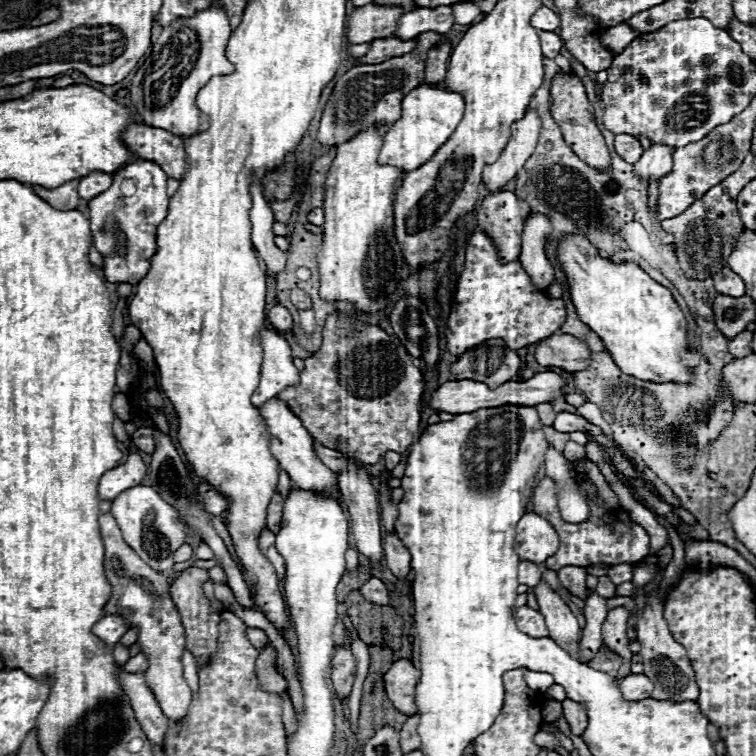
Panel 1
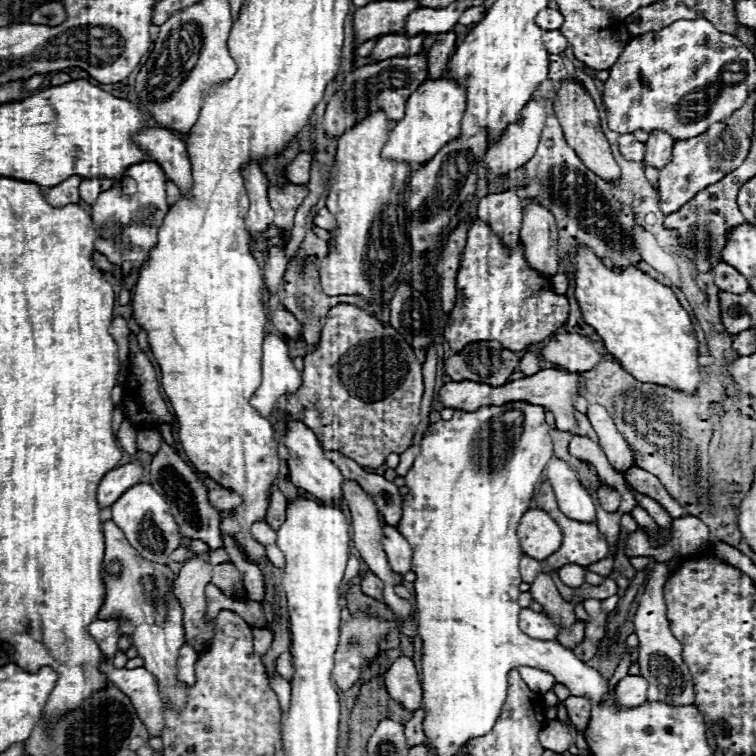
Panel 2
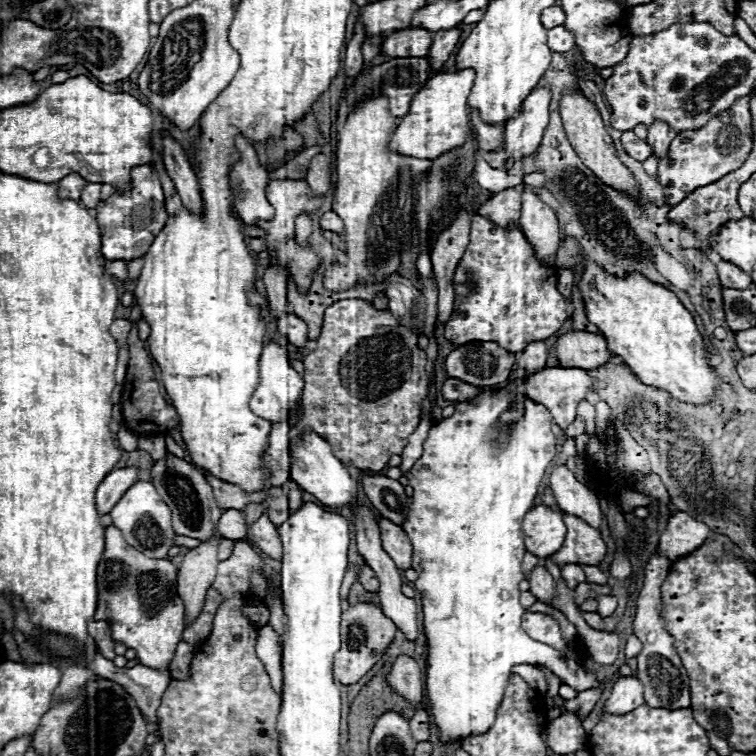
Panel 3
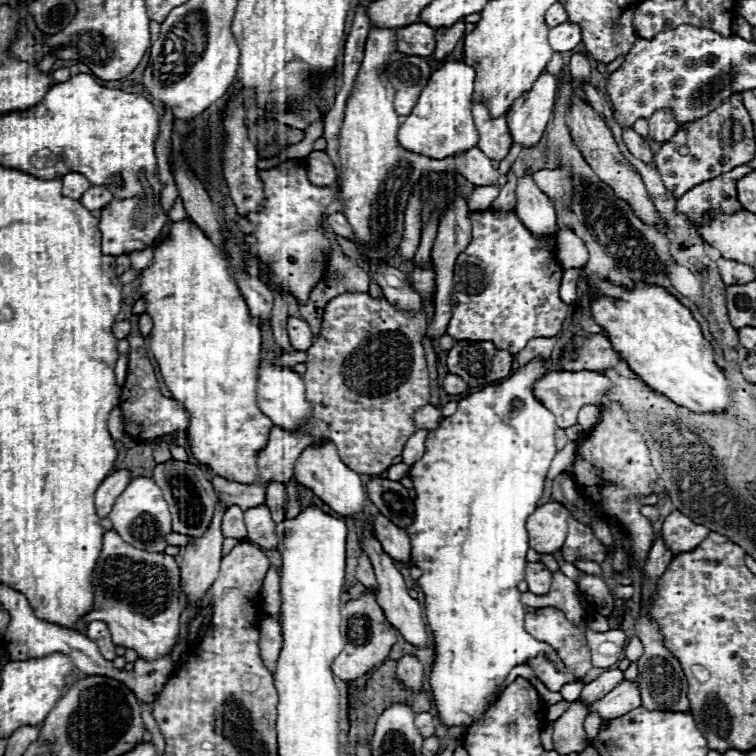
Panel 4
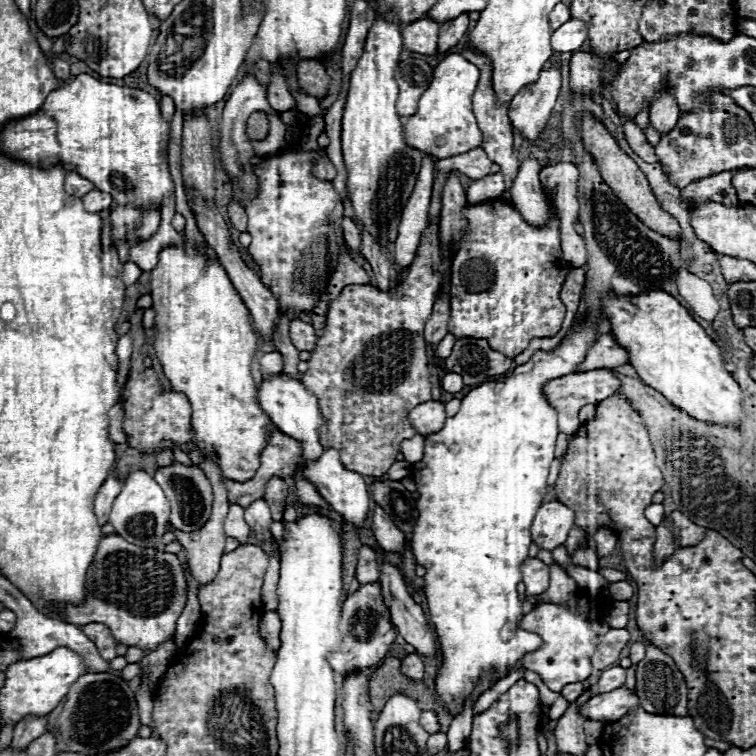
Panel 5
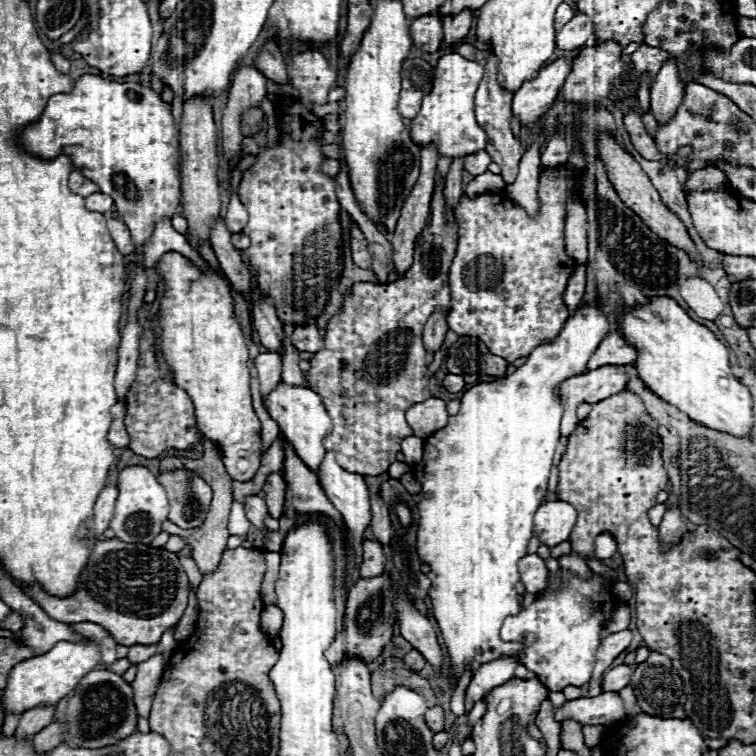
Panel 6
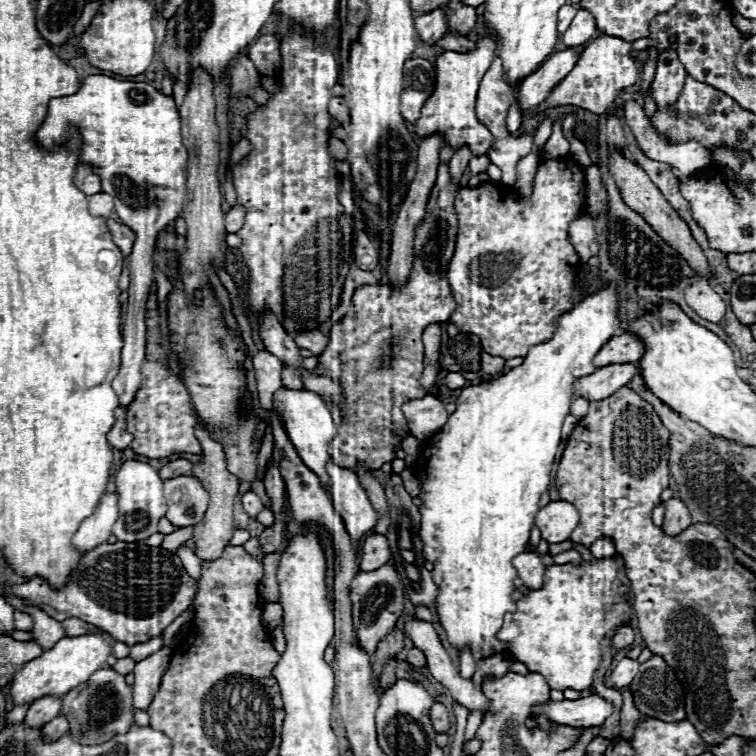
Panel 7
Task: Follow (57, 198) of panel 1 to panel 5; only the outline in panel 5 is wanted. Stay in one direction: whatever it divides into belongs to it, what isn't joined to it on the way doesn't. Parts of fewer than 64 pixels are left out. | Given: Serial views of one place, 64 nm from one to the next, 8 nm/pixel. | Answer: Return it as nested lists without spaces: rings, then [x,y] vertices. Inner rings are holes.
[[[70,172],[68,176],[66,176],[66,192],[68,194],[72,194],[72,196],[76,196],[76,198],[82,198],[82,196],[86,196],[88,192],[92,192],[94,190],[94,184],[90,182],[90,180],[86,180],[86,178],[82,178],[80,174],[76,174],[76,172]]]

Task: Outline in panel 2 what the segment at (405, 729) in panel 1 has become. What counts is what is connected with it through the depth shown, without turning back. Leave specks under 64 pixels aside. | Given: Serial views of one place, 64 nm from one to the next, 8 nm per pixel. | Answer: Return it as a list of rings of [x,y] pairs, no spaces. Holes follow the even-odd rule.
[[[416,710],[414,716],[404,724],[404,734],[406,734],[406,740],[410,742],[410,746],[418,746],[418,744],[424,744],[426,742],[426,734],[424,734],[424,710]]]

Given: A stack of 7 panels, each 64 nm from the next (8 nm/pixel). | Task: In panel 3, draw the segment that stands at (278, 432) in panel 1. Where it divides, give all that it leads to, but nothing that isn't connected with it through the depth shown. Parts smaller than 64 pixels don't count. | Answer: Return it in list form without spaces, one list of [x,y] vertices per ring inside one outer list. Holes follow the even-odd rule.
[[[306,432],[294,444],[292,450],[294,452],[292,452],[292,472],[290,472],[290,480],[294,480],[306,492],[314,494],[322,504],[326,504],[330,508],[344,508],[344,506],[352,506],[352,502],[360,496],[358,480],[354,480],[348,474],[348,470],[334,456],[332,446],[324,438],[320,438],[314,432]]]

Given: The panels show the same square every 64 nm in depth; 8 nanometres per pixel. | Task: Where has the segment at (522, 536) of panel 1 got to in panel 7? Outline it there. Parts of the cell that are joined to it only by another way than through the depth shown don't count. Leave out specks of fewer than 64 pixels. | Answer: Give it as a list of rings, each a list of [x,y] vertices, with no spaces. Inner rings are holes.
[[[550,502],[536,514],[536,526],[548,544],[564,542],[578,526],[578,510],[570,502]]]

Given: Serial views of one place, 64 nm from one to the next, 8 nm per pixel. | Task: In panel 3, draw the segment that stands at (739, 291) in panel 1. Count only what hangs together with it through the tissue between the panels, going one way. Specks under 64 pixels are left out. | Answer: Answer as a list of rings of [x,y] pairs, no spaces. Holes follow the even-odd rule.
[[[720,260],[716,264],[716,270],[718,270],[718,276],[720,276],[720,284],[724,288],[738,288],[738,290],[744,290],[746,286],[752,284],[752,278],[748,272],[744,272],[740,266],[732,264],[732,262],[726,262],[726,260]]]

